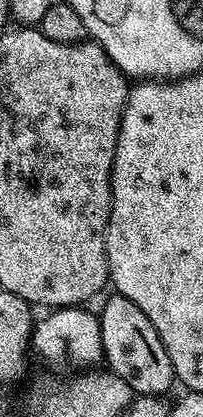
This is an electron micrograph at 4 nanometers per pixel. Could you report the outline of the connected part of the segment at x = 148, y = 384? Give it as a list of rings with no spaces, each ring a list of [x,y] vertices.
[[[115,292],[104,302],[104,307],[98,310],[100,331],[102,332],[103,361],[113,375],[121,383],[124,382],[136,396],[164,396],[167,390],[174,386],[174,375],[170,356],[166,356],[166,348],[154,332],[154,324],[150,324],[146,312],[134,304],[134,300],[126,300],[126,296]]]

